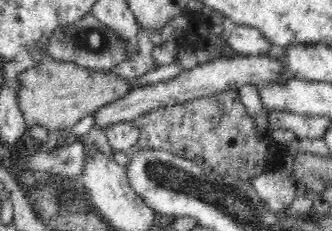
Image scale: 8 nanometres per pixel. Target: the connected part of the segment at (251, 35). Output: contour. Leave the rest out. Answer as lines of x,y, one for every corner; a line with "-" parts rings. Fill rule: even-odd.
236,25
232,28
227,44
233,48
235,56
244,57
268,54
273,48
265,39
262,31
246,25

